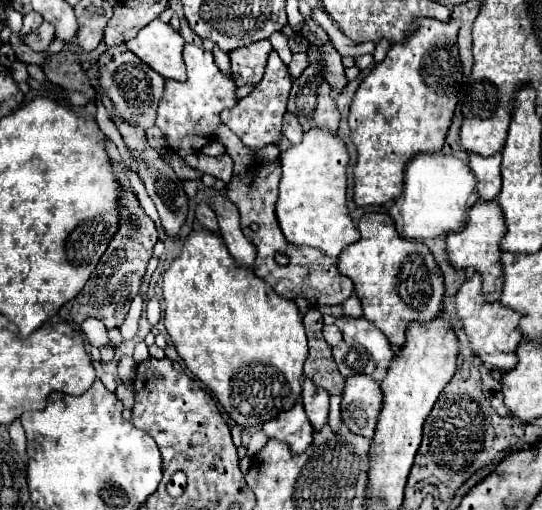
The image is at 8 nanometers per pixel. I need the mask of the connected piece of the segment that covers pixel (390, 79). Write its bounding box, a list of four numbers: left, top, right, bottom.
[349,17,461,207]

